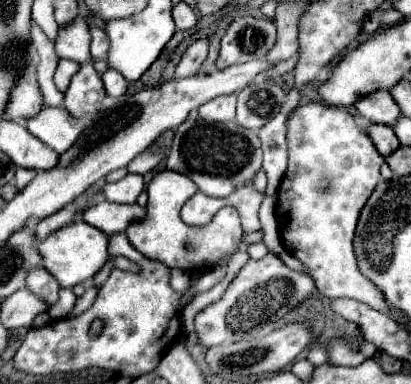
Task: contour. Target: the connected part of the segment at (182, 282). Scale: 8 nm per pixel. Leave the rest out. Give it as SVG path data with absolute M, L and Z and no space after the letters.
M172 269L172 279L170 279L170 287L178 293L184 293L190 287L190 275L182 269Z

